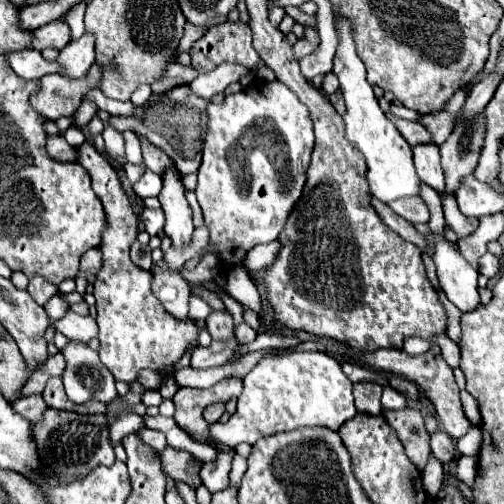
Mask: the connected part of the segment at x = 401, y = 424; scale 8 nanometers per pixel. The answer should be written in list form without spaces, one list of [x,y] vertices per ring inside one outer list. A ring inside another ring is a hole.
[[[405,408],[405,410],[395,410],[395,412],[383,412],[383,418],[397,432],[409,460],[419,470],[423,470],[429,450],[431,450],[429,432],[423,426],[423,416],[413,408]]]

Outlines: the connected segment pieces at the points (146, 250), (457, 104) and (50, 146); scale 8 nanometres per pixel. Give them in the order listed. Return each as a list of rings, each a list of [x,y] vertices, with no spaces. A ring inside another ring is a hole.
[[[135,240],[133,246],[131,246],[131,260],[133,260],[139,268],[151,270],[151,266],[153,266],[153,260],[151,260],[151,248],[149,248],[149,246],[143,246],[139,240]]]
[[[465,86],[453,94],[453,98],[447,102],[447,106],[441,112],[425,114],[421,118],[421,124],[433,134],[433,142],[437,146],[441,146],[447,140],[447,136],[453,132],[455,116],[459,114],[459,108],[463,108],[463,100],[467,100],[467,96],[469,96],[469,88]]]
[[[47,136],[47,142],[45,142],[45,150],[47,154],[57,160],[57,162],[75,162],[77,160],[77,150],[71,148],[63,136]]]

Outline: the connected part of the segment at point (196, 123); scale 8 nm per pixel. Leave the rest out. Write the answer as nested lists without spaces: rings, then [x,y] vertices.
[[[189,86],[173,88],[173,92],[163,94],[163,98],[153,96],[145,108],[137,108],[135,116],[125,118],[125,116],[111,116],[109,126],[115,130],[133,130],[137,134],[143,134],[151,144],[161,148],[173,162],[175,168],[179,170],[181,176],[193,174],[199,170],[201,164],[201,150],[203,150],[203,134],[205,134],[205,124],[207,124],[207,102],[199,96],[195,96]]]

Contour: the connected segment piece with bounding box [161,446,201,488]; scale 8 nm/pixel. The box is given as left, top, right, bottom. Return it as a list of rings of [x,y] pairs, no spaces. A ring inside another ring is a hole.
[[[167,446],[167,450],[161,454],[163,472],[167,474],[167,488],[173,488],[175,480],[185,480],[193,488],[197,488],[201,484],[201,480],[197,476],[189,476],[185,472],[185,466],[187,466],[189,460],[193,460],[193,456],[189,452],[181,452],[181,450]]]

